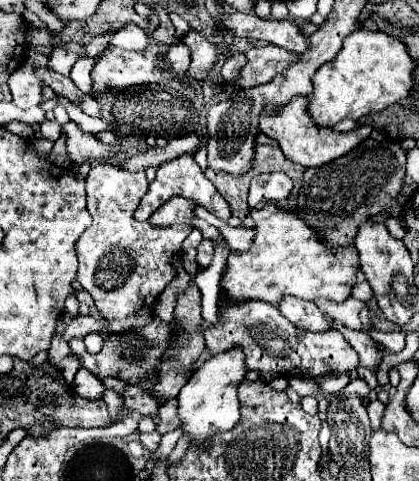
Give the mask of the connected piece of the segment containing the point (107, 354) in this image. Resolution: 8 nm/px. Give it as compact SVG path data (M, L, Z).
M152 320L152 324L146 326L146 328L130 330L128 334L120 334L120 336L110 336L104 342L104 348L102 348L100 356L88 354L83 339L80 338L72 338L70 348L80 356L82 366L86 370L90 370L92 374L96 374L98 378L114 376L114 378L120 378L120 380L124 380L128 384L142 384L154 372L154 368L160 366L160 354L164 352L170 330L172 330L172 324L162 324L160 320Z

